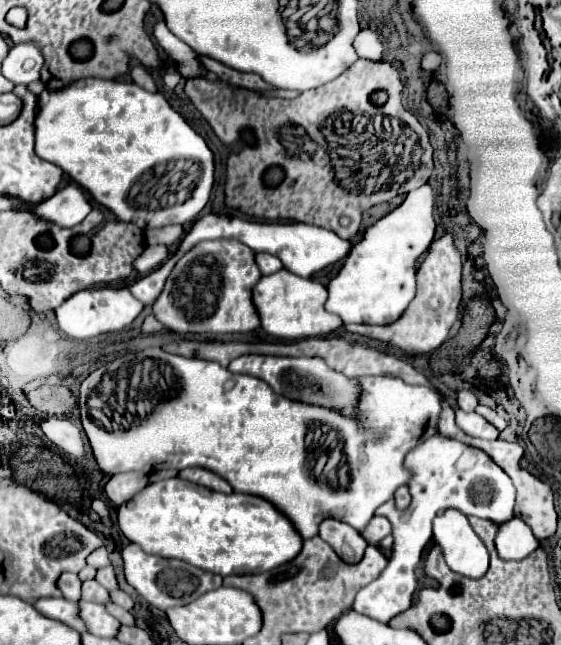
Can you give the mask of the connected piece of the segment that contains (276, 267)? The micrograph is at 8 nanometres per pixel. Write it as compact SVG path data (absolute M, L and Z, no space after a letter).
M257 254L257 264L259 264L259 270L263 276L269 276L271 272L279 272L283 268L281 260L277 256L271 256L271 254Z

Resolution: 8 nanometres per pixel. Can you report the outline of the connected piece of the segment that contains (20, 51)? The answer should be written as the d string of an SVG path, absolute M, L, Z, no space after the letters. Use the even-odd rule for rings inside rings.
M19 42L9 48L3 60L3 76L13 84L31 84L39 80L39 72L45 58L35 42Z

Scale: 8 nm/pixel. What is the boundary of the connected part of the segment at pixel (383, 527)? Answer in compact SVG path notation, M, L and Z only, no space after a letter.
M373 516L371 522L367 524L367 528L361 532L361 536L369 542L369 544L379 544L387 534L391 532L391 522L383 516Z

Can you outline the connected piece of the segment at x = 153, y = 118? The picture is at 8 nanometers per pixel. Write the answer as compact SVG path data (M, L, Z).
M87 78L59 92L43 90L39 94L39 114L35 118L35 152L67 172L119 220L135 220L141 228L193 222L209 202L215 182L213 152L207 142L181 118L181 114L173 112L163 94L147 92L133 82Z

